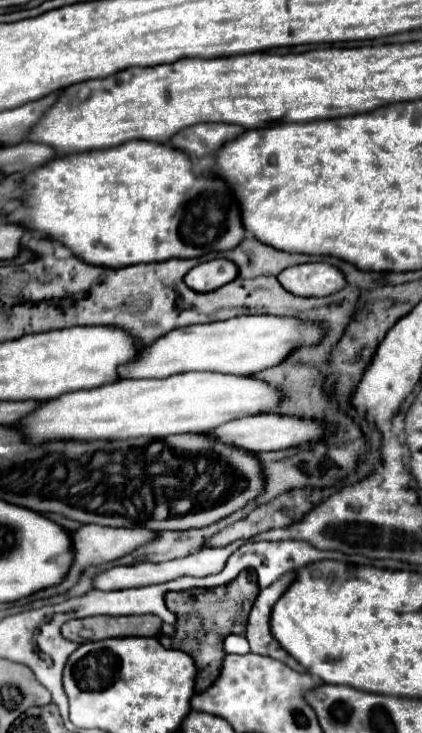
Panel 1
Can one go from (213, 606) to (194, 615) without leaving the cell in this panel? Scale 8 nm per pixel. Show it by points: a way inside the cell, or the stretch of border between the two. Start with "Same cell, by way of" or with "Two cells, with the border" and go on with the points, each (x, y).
Same cell, by way of (201, 606)

